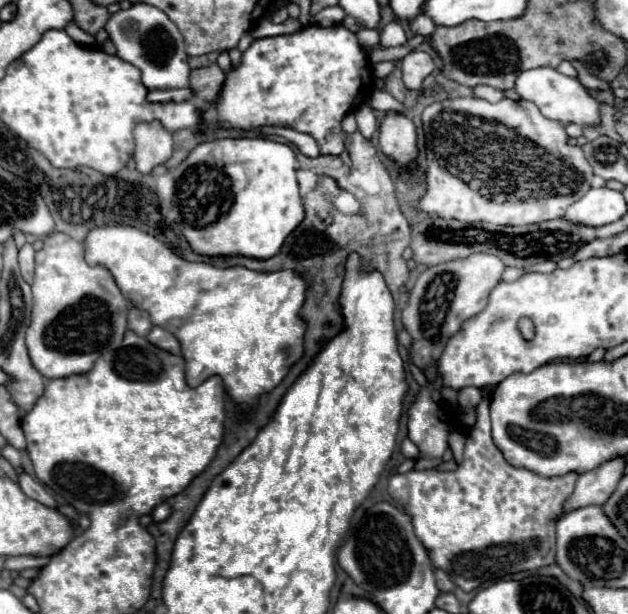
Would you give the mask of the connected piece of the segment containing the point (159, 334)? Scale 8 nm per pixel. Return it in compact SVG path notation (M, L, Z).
M153 327L151 333L147 335L149 341L153 341L153 345L157 345L159 349L165 349L173 355L181 355L181 347L179 347L179 341L169 333L165 331L163 327Z

